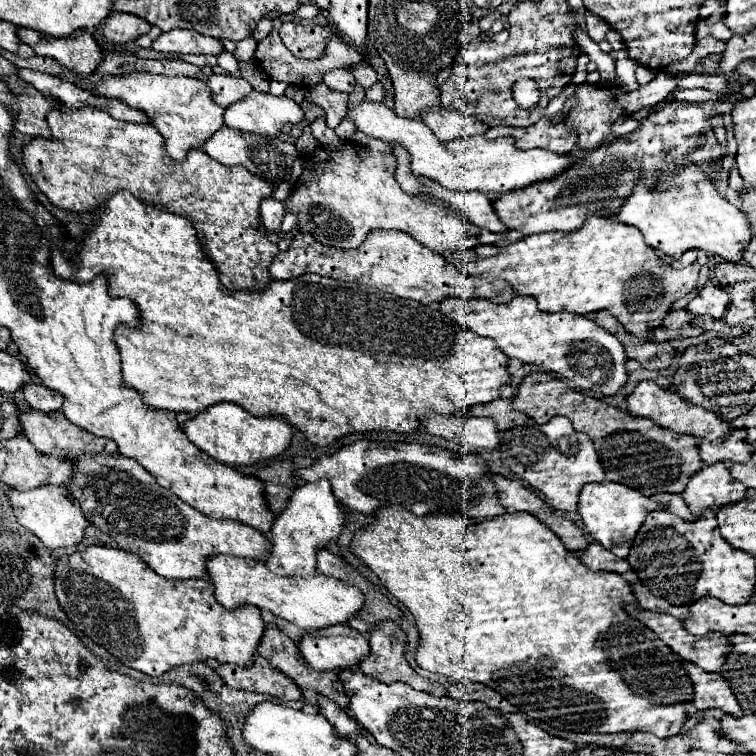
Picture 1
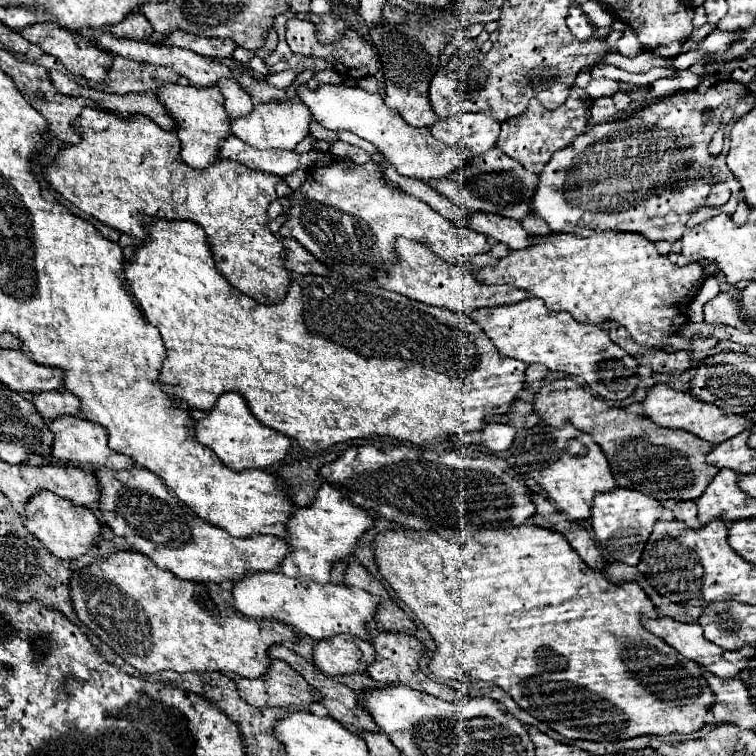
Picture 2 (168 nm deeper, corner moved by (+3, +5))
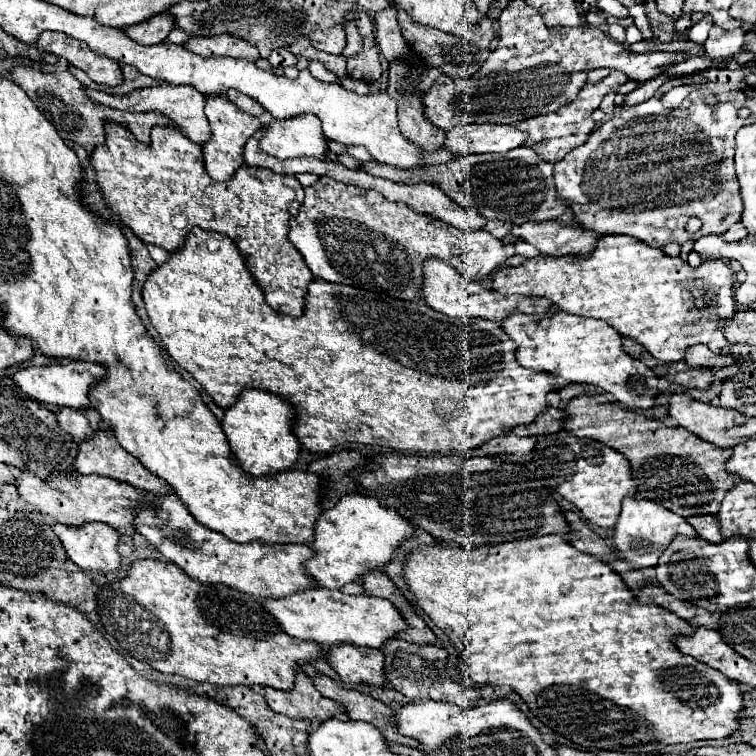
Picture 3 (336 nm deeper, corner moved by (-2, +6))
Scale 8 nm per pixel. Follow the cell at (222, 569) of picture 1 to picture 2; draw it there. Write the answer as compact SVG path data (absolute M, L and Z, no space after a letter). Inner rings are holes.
M277 571L247 573L243 579L237 579L233 583L231 593L233 607L239 613L247 617L267 617L283 621L313 639L327 639L339 633L367 639L365 623L375 615L377 609L377 597L363 589L333 583L321 585L315 581L299 581Z

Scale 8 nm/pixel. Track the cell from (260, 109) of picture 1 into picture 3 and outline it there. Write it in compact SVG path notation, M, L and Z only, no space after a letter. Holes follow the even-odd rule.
M314 114L282 122L270 118L268 124L270 126L266 128L260 146L270 156L280 160L302 158L302 156L312 156L320 160L326 158L328 140L322 134L320 120Z

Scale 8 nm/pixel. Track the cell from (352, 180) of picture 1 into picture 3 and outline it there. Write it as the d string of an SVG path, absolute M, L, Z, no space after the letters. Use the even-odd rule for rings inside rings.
M328 176L318 178L318 182L304 188L304 192L306 192L306 198L298 210L298 216L290 222L288 240L304 256L312 274L326 282L348 284L348 286L364 288L370 292L388 294L390 298L412 302L412 300L422 298L422 292L420 292L422 282L424 282L422 266L424 266L424 260L428 258L440 258L452 264L468 280L484 280L492 272L500 270L504 262L516 254L512 244L494 238L486 230L476 230L470 234L466 234L464 230L454 230L452 226L446 226L444 222L426 218L422 214L414 214L414 210L410 210L408 206L386 202L386 198L382 198L382 194L374 190L364 190L352 184L336 182Z

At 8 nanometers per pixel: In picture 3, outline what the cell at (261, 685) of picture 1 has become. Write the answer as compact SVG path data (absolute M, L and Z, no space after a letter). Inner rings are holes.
M304 672L296 674L294 688L288 692L282 690L270 690L266 688L266 702L268 706L284 716L290 718L308 718L312 722L324 722L328 718L334 718L336 714L344 714L346 708L330 698L324 698L316 688L312 678L308 678Z

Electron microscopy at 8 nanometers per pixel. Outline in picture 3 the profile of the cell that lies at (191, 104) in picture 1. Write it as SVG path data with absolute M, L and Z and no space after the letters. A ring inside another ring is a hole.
M210 96L206 98L206 118L210 122L212 128L212 138L202 146L204 150L204 164L206 164L206 172L214 178L214 180L228 180L234 176L234 172L244 166L244 146L246 140L262 128L260 120L248 114L242 114L242 110L238 110L234 104L228 102L228 98L224 96Z

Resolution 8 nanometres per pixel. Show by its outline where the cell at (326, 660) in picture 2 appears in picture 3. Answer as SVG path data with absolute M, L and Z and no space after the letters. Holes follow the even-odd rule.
M332 646L328 650L328 662L346 684L384 686L384 654L382 650L366 650L362 646Z

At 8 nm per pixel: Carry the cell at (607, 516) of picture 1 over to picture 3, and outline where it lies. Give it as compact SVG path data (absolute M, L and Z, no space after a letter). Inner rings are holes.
M626 498L622 502L622 512L614 528L614 546L622 554L622 558L634 564L636 568L648 568L648 566L658 566L662 552L678 534L688 538L698 536L686 518L666 510L664 506L658 506L656 502L650 502L650 500Z

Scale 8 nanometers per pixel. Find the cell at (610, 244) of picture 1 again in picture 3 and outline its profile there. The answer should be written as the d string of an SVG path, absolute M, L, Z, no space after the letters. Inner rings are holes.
M602 236L594 254L588 260L578 256L538 256L526 260L518 268L502 268L492 276L492 286L496 292L518 296L544 296L562 312L604 320L622 336L642 344L654 358L662 362L682 362L682 352L690 344L704 344L714 354L722 354L722 350L730 346L720 326L730 322L736 314L734 283L732 270L721 259L706 260L700 268L692 268L688 262L682 262L680 258L670 258L662 250L646 246L632 236Z

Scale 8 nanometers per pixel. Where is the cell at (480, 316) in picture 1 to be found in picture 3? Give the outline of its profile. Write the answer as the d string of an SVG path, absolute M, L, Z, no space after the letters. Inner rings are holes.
M554 312L550 318L538 324L518 326L510 320L502 322L506 334L518 344L518 364L536 372L550 372L576 384L594 384L616 396L622 406L628 408L652 408L656 406L658 380L642 360L630 358L622 350L622 336L602 320L570 316L566 312Z

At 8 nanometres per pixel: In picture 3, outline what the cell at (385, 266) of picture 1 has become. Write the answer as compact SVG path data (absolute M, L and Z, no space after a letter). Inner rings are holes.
M432 258L432 260L424 262L422 296L424 296L426 304L430 304L434 310L438 310L450 318L486 318L486 320L502 322L512 312L522 312L522 314L550 314L552 312L552 302L546 298L498 294L480 282L464 278L462 274L458 274L456 268L452 268L450 264L446 264L440 258Z

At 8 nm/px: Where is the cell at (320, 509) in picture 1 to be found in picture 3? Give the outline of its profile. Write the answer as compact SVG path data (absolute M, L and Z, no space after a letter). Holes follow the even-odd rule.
M348 494L342 496L332 510L320 514L316 522L316 540L312 544L316 556L304 566L320 586L338 590L348 582L360 582L364 574L388 564L400 544L412 538L412 534L412 522L402 518L394 508L382 506L378 498Z

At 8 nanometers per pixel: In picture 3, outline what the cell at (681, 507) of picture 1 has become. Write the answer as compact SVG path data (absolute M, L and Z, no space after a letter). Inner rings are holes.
M692 516L692 518L688 518L688 522L694 526L696 534L702 536L704 540L708 540L712 544L720 544L724 540L720 534L716 516Z

